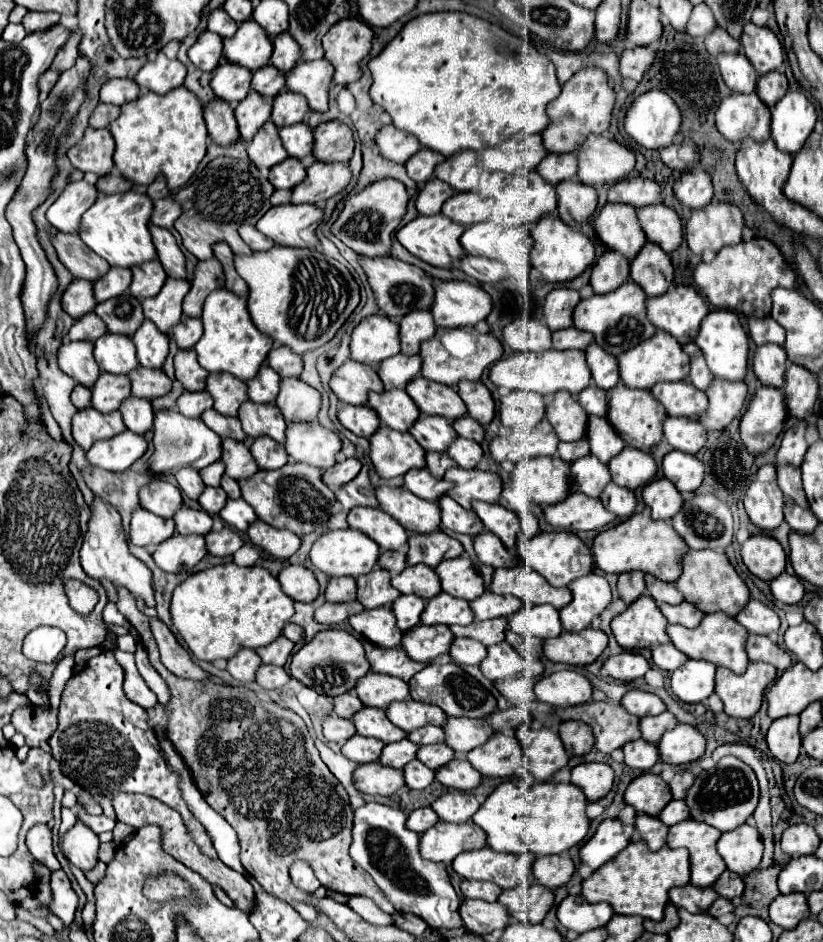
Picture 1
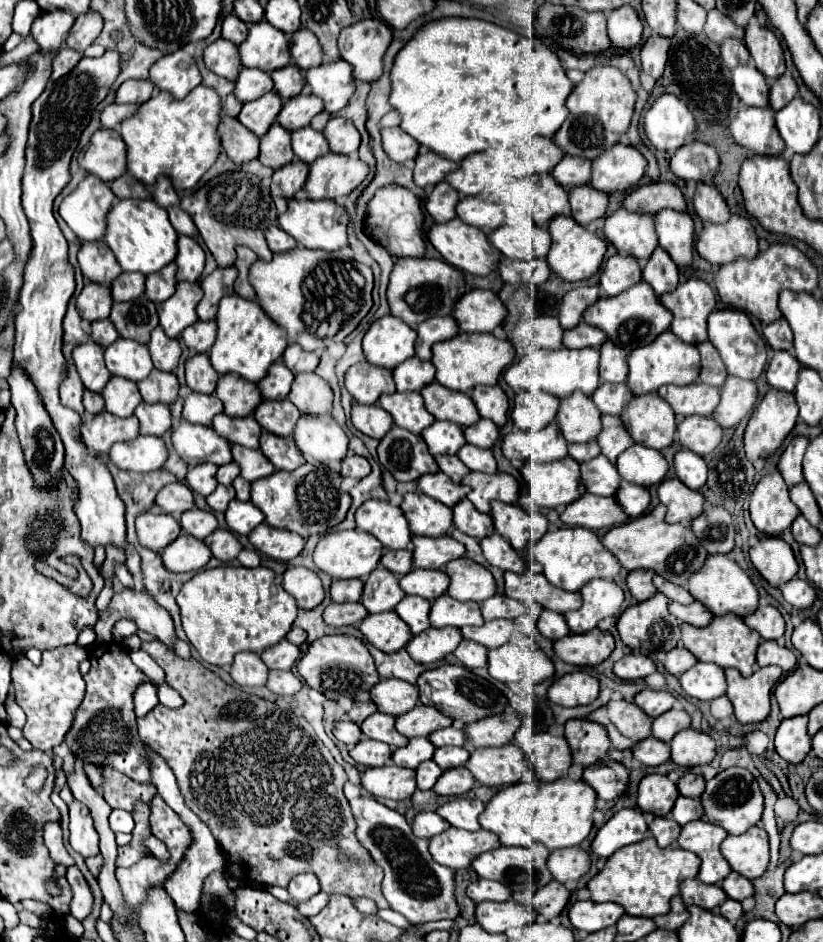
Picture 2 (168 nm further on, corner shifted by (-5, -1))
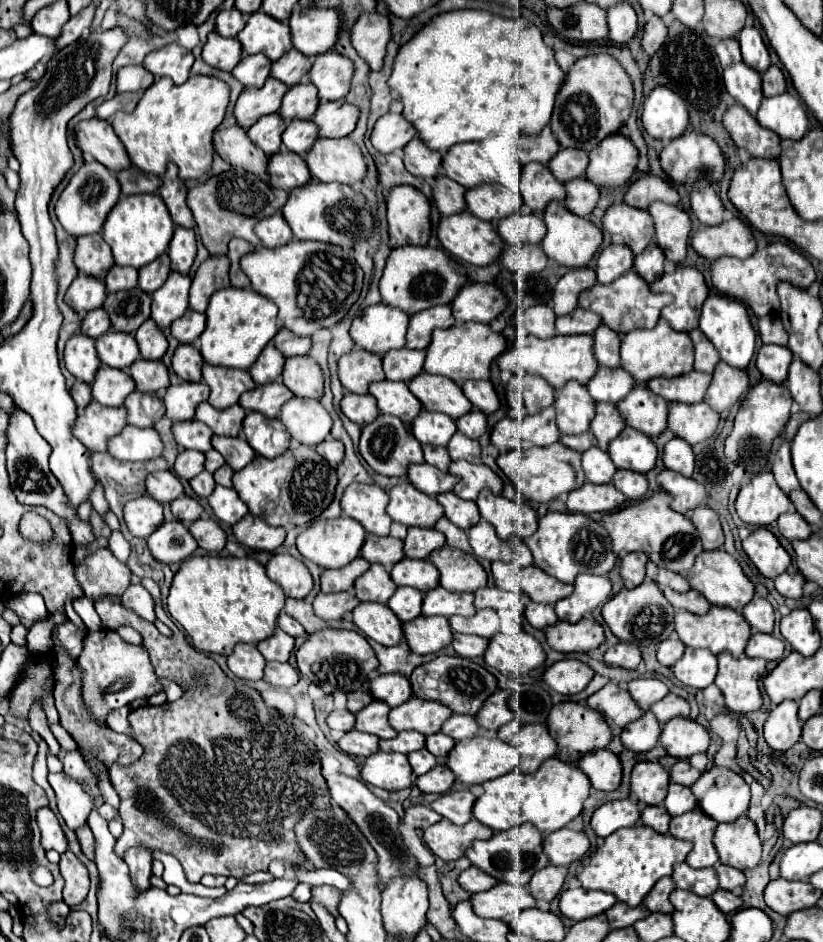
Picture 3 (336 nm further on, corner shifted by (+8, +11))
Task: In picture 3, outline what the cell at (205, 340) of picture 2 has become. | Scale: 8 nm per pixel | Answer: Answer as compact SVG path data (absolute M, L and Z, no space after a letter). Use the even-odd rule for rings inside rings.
M187 308L185 314L171 324L171 334L179 342L187 342L187 344L193 344L203 330L205 330L205 314L195 312L191 308Z

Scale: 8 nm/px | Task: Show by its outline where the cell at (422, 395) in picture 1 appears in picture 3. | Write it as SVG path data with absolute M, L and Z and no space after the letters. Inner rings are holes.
M421 372L409 382L409 390L423 404L425 410L443 412L453 420L461 418L465 412L473 408L473 404L465 398L463 390L445 376Z

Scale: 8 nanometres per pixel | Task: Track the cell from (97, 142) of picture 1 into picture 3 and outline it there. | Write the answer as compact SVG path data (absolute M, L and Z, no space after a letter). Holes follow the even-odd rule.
M101 118L83 120L75 126L77 146L83 154L91 154L97 162L101 162L107 170L119 172L123 168L129 168L129 156L125 152L125 146L113 132L111 124Z

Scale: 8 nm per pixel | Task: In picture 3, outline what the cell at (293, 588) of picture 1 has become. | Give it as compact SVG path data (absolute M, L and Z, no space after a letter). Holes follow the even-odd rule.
M273 554L267 562L267 576L277 582L289 598L305 598L313 588L307 566L291 554Z

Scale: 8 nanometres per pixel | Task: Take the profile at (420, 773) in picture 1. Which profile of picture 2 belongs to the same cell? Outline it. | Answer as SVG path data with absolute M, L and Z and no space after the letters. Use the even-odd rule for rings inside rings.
M426 760L418 766L416 770L416 782L420 790L432 790L436 780L442 776L442 768L438 768L438 764L434 764L434 760Z

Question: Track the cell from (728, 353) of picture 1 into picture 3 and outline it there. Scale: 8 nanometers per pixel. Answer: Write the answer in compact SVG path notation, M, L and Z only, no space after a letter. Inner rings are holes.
M709 294L705 304L703 304L703 310L701 310L699 328L711 340L711 344L717 348L723 362L727 362L729 366L735 366L735 368L747 368L749 360L755 354L755 338L757 336L755 336L755 330L751 326L747 308L741 302L737 302L729 296Z

